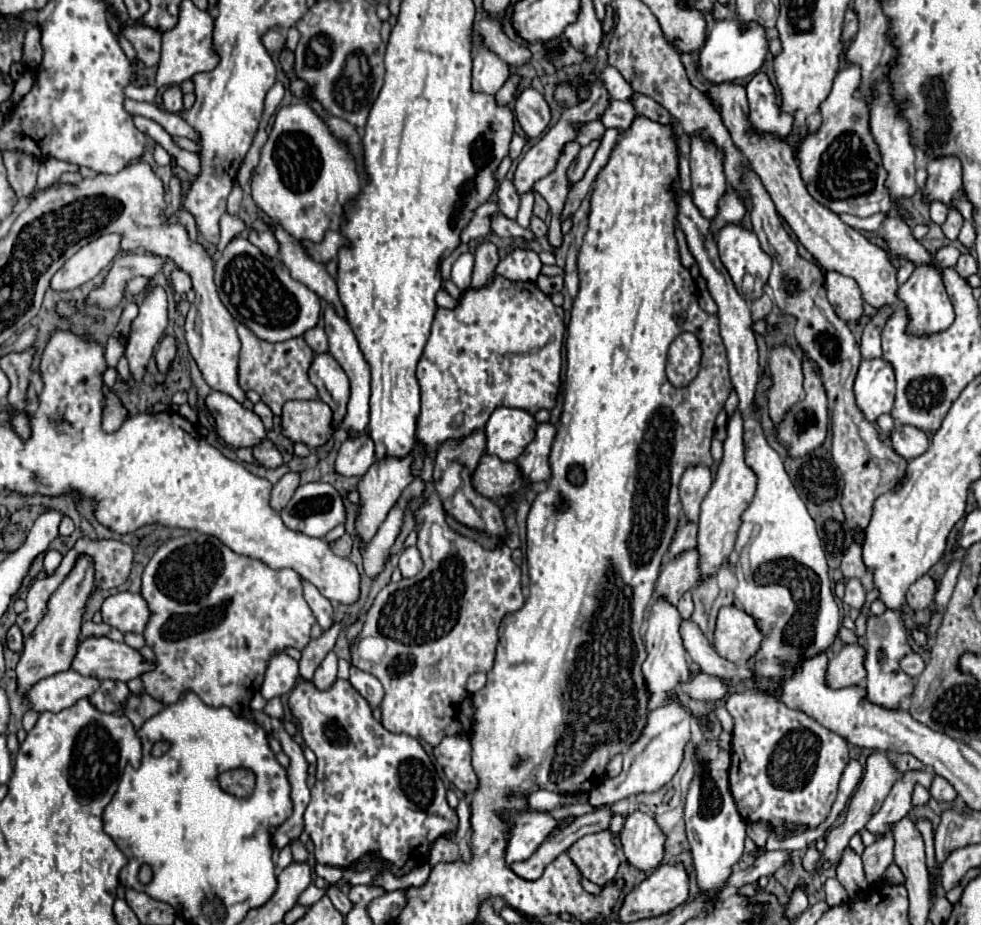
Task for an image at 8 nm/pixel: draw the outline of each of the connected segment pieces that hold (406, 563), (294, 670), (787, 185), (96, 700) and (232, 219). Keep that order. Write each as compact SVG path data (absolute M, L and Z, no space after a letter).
M413 546L413 548L405 548L399 556L399 570L403 574L403 578L413 578L421 572L423 568L423 562L421 562L421 556L419 556L419 550Z
M275 652L275 654L271 654L267 670L265 670L261 694L265 700L289 694L293 690L293 686L297 684L297 680L299 680L297 660L293 660L285 652Z
M719 84L719 86L711 86L709 94L713 102L719 106L719 114L735 146L745 154L751 168L757 172L765 190L775 202L777 212L785 218L785 222L797 234L799 242L813 254L813 258L825 270L835 270L845 276L851 276L859 284L863 300L869 302L873 308L895 304L897 302L897 280L895 280L897 270L893 268L889 254L883 248L871 244L863 234L859 234L857 230L841 222L837 214L821 206L805 190L805 184L795 160L795 152L787 142L783 142L781 138L773 138L773 134L749 134L749 102L745 98L745 88L737 84Z
M105 680L105 682L101 682L97 692L89 700L101 712L119 712L125 706L125 702L129 700L129 696L131 696L131 692L125 682Z
M223 214L221 216L221 240L219 240L219 247L217 251L212 254L212 260L215 263L223 252L223 248L237 236L245 230L245 224L243 220L237 216L237 214Z

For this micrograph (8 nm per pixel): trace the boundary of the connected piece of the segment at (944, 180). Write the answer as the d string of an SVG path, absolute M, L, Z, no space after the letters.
M931 158L929 166L929 180L925 186L927 200L941 200L941 202L951 202L957 190L963 188L961 182L961 162L957 158Z

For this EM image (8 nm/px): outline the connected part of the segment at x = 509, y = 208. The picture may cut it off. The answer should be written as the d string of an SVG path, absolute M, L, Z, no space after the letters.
M503 180L499 186L499 210L505 218L515 220L517 218L517 210L519 210L519 194L515 190L515 186L509 180Z

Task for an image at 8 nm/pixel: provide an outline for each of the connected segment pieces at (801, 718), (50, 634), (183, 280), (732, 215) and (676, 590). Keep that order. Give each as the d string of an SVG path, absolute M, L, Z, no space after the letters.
M747 686L741 692L733 692L727 698L727 710L733 716L733 740L731 740L731 768L729 768L729 784L733 798L737 802L739 814L747 822L767 820L771 828L779 834L785 834L783 822L807 824L809 828L817 828L829 814L831 804L837 796L837 786L843 768L849 762L849 748L845 738L825 730L819 722L813 722L805 712L787 708L777 700L775 692L757 690L755 686Z
M81 554L73 570L69 572L69 578L65 578L65 582L55 590L53 598L49 598L45 618L41 618L41 622L37 624L37 630L33 630L33 634L25 640L25 648L17 664L17 682L25 692L35 682L71 668L71 662L77 654L77 642L81 642L81 620L83 620L85 604L89 602L95 590L93 578L95 578L93 560L87 554Z
M174 270L171 273L171 279L174 293L176 294L174 295L174 299L176 302L180 302L181 296L192 289L191 279L189 278L188 274L182 270Z
M733 190L725 192L725 196L719 202L719 212L713 218L713 222L711 222L711 232L717 234L725 224L731 224L731 222L739 224L743 214L745 214L743 198L737 192L733 192Z
M689 550L669 562L663 564L659 580L657 580L657 600L665 600L669 604L677 604L679 598L699 582L699 554L697 550Z

